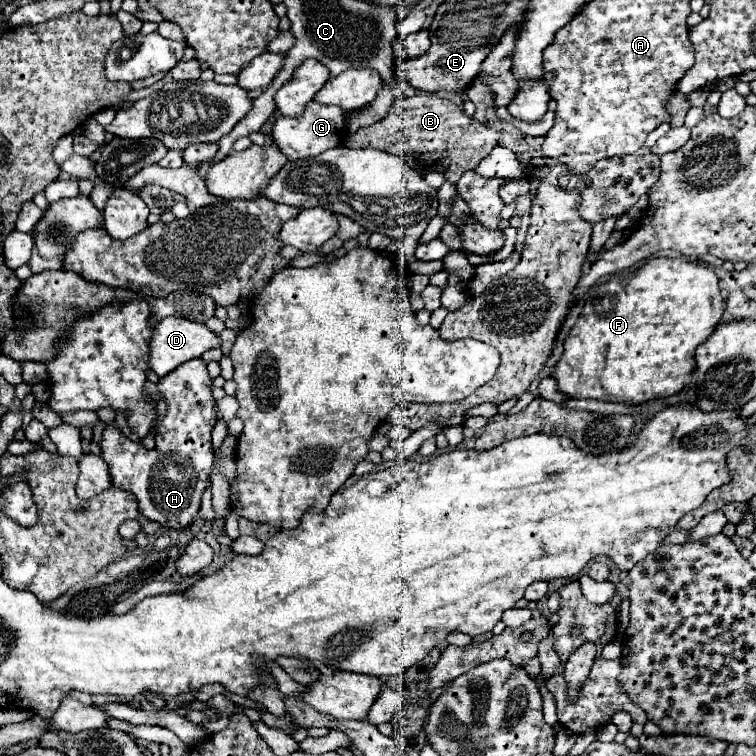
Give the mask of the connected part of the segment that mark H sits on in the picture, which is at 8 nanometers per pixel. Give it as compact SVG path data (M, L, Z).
M190 360L188 364L182 364L176 368L176 372L170 372L168 376L158 380L158 390L162 398L168 404L166 416L160 420L156 434L154 434L154 448L148 450L144 444L134 442L128 438L116 424L106 424L100 440L100 456L108 464L110 480L116 488L122 488L126 492L132 492L136 496L140 512L152 520L158 522L160 526L172 528L172 530L182 530L190 526L196 520L196 514L200 510L200 498L202 492L210 486L210 470L212 470L212 442L210 442L210 432L216 422L216 402L212 398L212 380L208 376L206 364L202 360Z

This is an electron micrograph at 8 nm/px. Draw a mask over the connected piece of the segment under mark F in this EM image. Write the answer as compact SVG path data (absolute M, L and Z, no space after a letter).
M650 258L630 276L614 276L596 292L586 296L582 314L574 324L564 354L556 364L560 390L570 398L594 398L602 402L644 404L654 398L668 398L690 384L696 368L696 348L714 332L722 320L726 302L718 288L718 276L712 268L692 264L682 258Z

